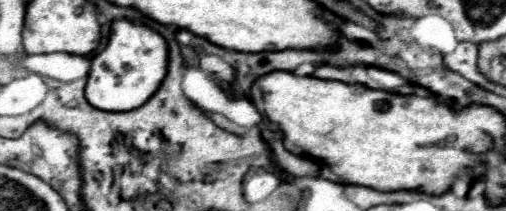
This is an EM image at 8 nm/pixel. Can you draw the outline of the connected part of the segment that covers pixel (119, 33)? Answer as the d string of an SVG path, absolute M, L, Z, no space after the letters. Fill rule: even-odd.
M127 19L113 21L107 47L91 59L85 95L93 107L101 111L131 111L141 107L167 75L167 43L145 25L135 25Z

